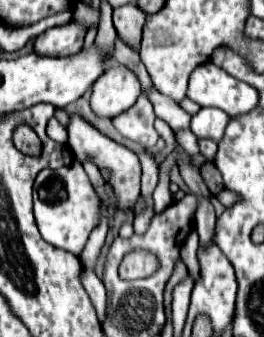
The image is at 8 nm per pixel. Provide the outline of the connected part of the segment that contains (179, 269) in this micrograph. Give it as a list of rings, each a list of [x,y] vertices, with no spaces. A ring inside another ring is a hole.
[[[179,259],[174,267],[172,276],[166,284],[164,291],[164,307],[167,319],[171,319],[172,309],[172,291],[178,283],[182,282],[188,275],[188,269],[181,259]]]

